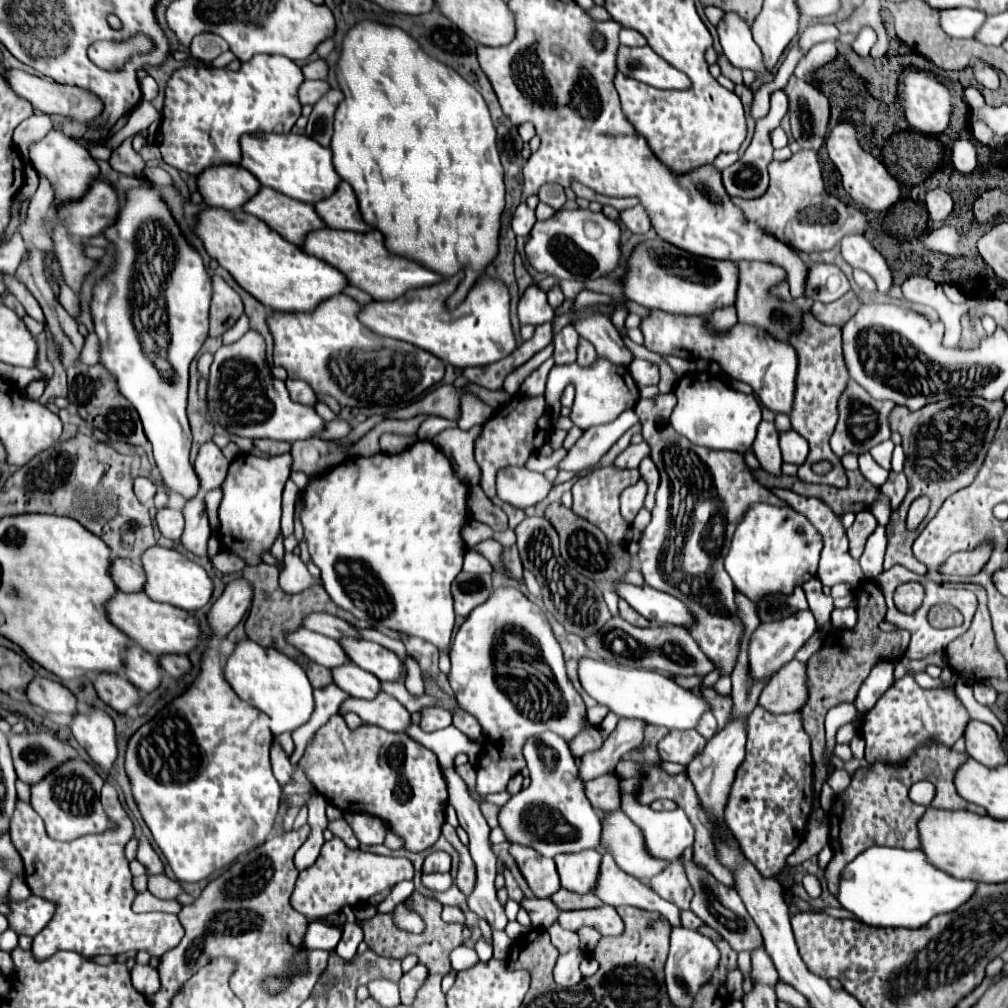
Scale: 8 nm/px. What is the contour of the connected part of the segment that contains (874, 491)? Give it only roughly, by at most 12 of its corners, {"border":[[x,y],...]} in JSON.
{"border":[[845,470],[847,488],[805,484],[797,476],[753,472],[765,488],[817,497],[841,517],[870,509],[880,494],[860,472]]}

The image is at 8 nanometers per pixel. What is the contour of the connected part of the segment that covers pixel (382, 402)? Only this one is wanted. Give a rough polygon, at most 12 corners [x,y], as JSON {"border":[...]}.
{"border":[[347,294],[273,312],[273,362],[341,406],[401,408],[445,364]]}

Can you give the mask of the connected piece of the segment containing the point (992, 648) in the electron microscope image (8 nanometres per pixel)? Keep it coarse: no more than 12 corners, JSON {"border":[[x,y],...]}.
{"border":[[982,586],[977,614],[955,638],[955,672],[965,680],[1007,680]]}

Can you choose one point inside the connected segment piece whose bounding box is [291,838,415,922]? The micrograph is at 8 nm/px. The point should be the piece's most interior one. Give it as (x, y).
(355, 874)

